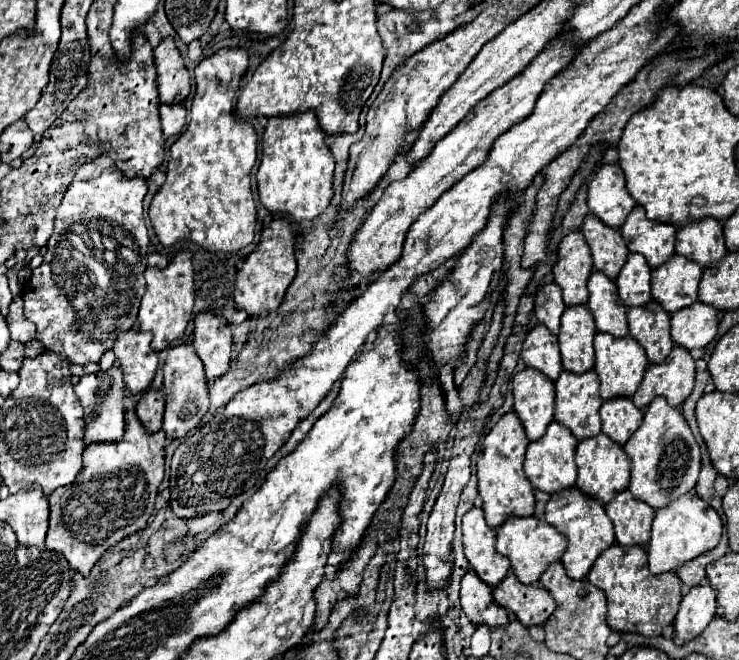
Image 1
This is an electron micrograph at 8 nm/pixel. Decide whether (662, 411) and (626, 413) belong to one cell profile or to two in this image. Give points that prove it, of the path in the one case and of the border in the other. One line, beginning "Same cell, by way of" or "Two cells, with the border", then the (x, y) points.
Two cells, with the border (624, 447), (626, 442), (634, 435), (634, 432), (639, 430), (644, 417), (643, 409)

